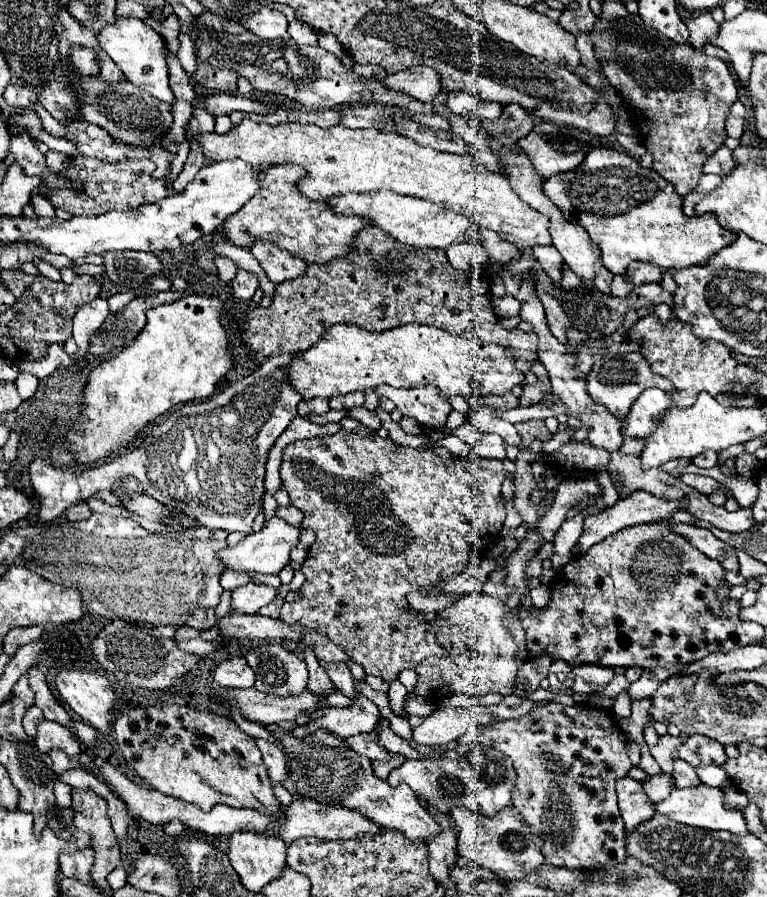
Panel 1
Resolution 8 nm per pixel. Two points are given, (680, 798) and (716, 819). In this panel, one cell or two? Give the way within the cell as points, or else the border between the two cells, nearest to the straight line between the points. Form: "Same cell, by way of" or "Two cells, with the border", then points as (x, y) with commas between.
Same cell, by way of (698, 810)

